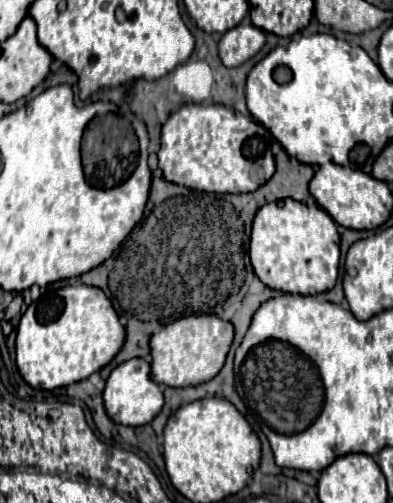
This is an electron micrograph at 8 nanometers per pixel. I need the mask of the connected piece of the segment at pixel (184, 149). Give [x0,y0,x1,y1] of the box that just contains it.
[160,104,274,194]

